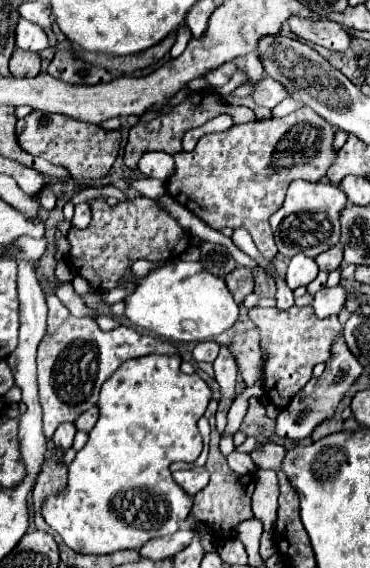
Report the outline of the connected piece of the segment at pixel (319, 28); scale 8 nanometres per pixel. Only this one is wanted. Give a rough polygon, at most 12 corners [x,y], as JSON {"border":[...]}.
{"border":[[290,16],[292,34],[344,52],[350,34],[332,20]]}

